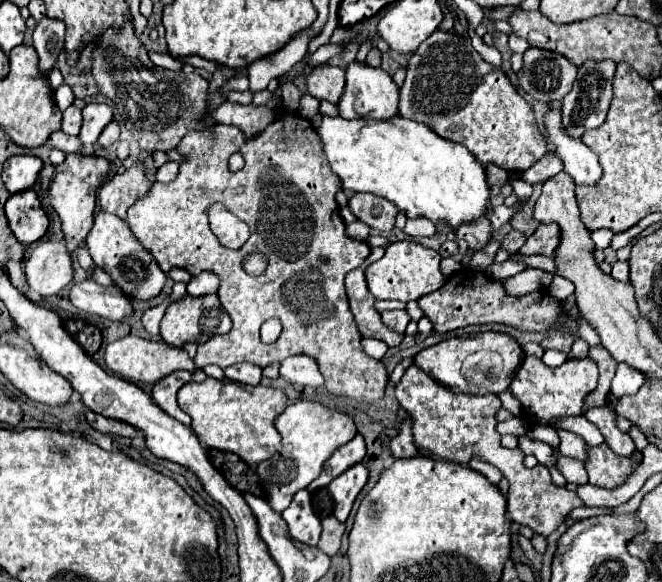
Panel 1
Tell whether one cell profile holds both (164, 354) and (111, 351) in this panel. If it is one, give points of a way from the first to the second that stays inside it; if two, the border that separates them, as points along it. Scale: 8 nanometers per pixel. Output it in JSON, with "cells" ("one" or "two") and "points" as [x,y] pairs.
{"cells":"one","points":[[157,358],[127,358]]}

